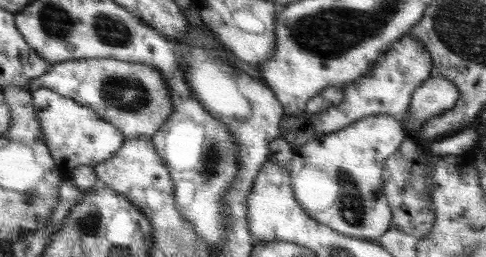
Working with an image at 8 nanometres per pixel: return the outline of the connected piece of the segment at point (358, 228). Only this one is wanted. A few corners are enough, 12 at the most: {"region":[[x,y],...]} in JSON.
{"region":[[379,113],[294,150],[298,202],[345,236],[392,218],[383,165],[405,130]]}

